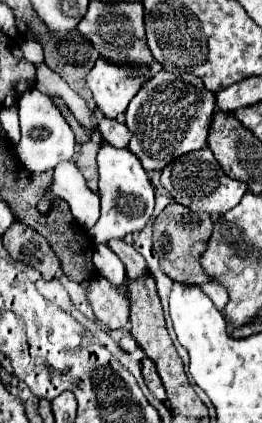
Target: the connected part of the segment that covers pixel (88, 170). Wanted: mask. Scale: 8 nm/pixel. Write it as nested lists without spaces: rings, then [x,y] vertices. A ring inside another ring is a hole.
[[[91,139],[89,143],[85,143],[81,147],[81,155],[75,159],[75,163],[79,165],[81,173],[85,175],[85,181],[89,185],[91,191],[97,191],[97,153],[99,153],[99,147],[101,147],[101,141],[95,141]]]

